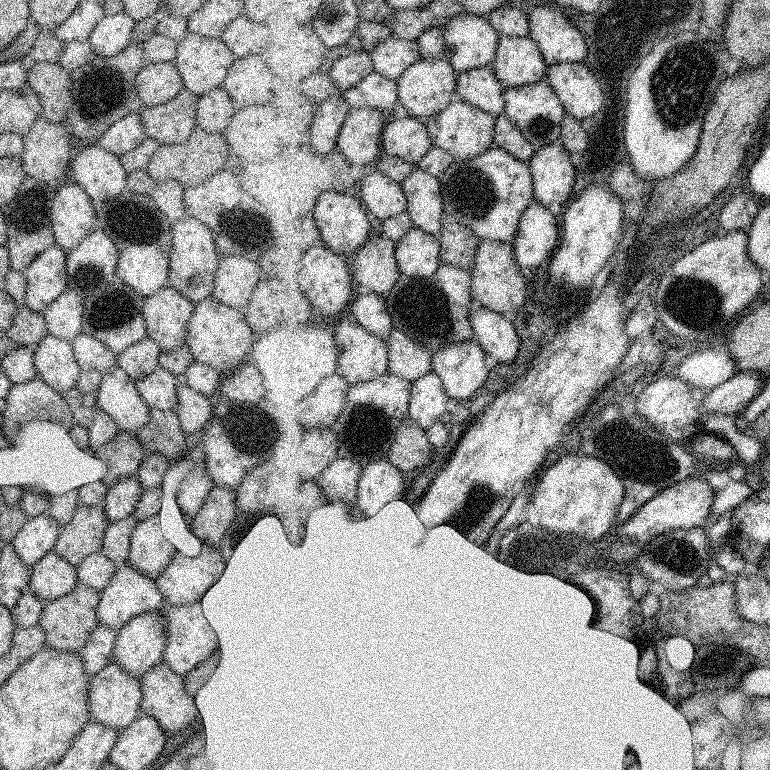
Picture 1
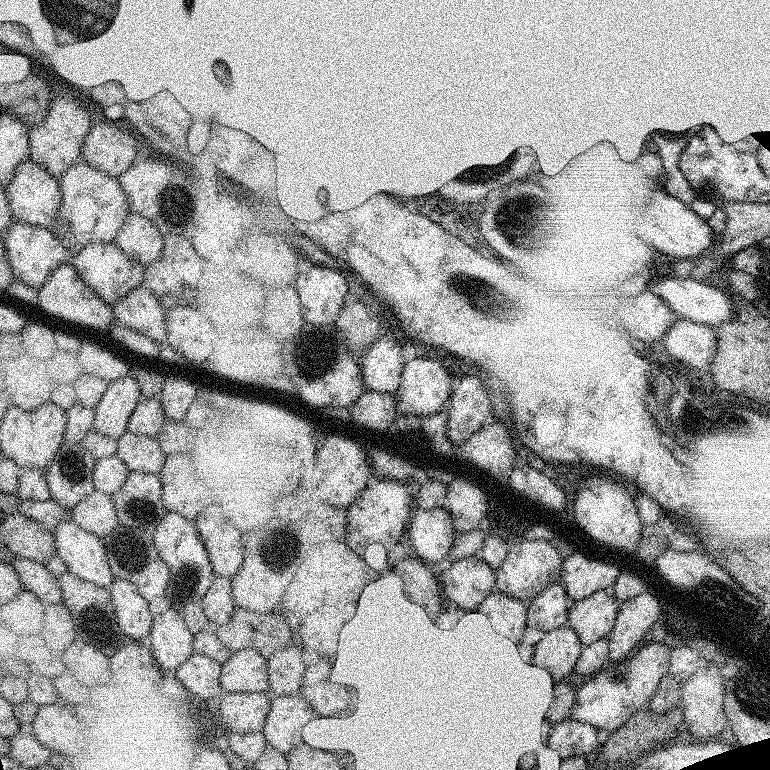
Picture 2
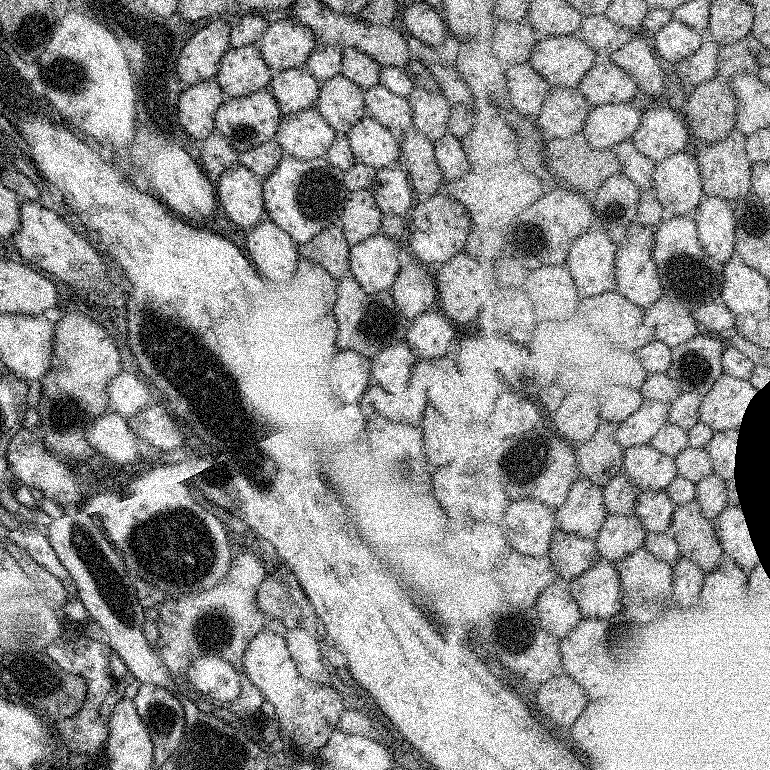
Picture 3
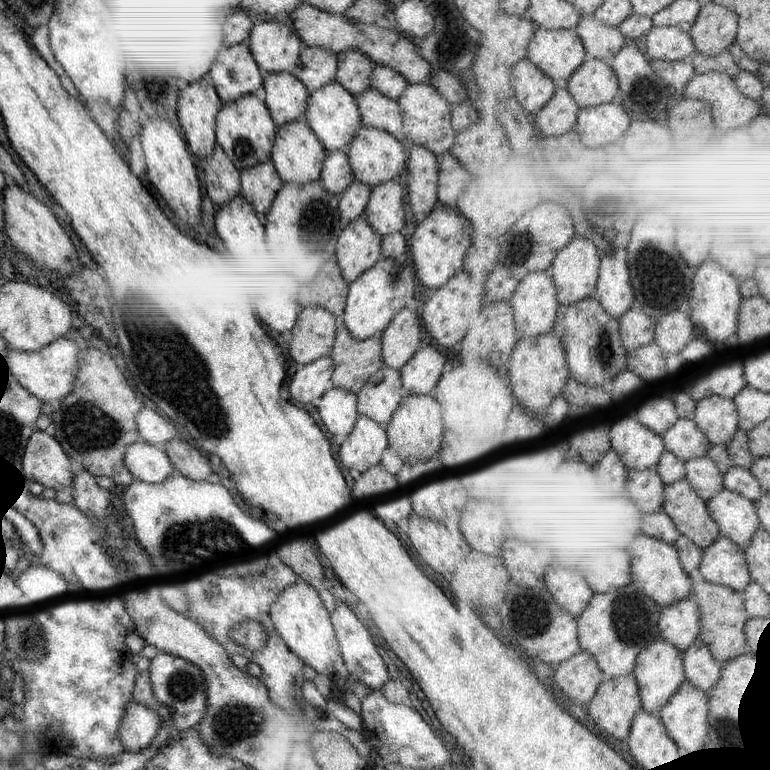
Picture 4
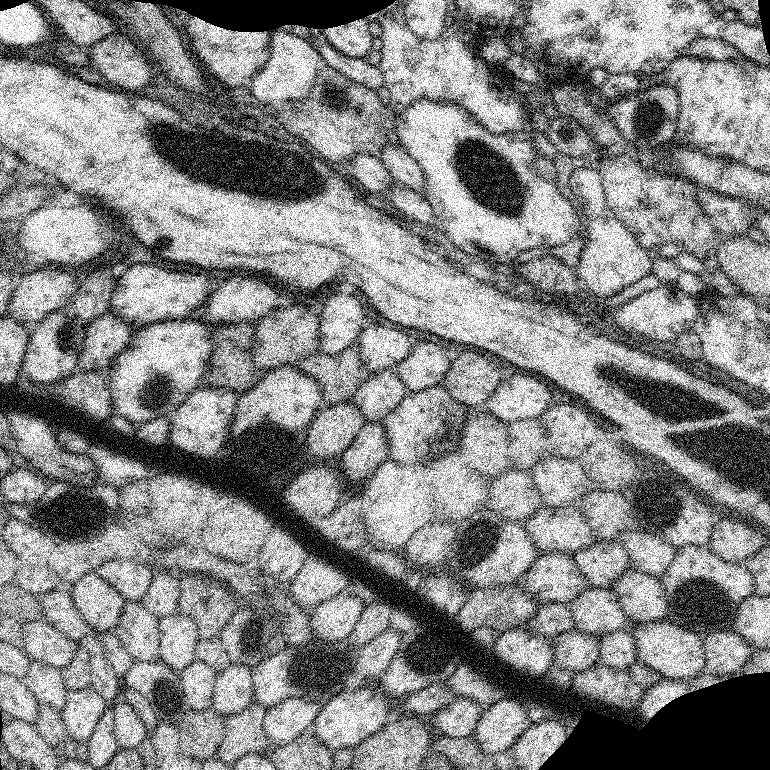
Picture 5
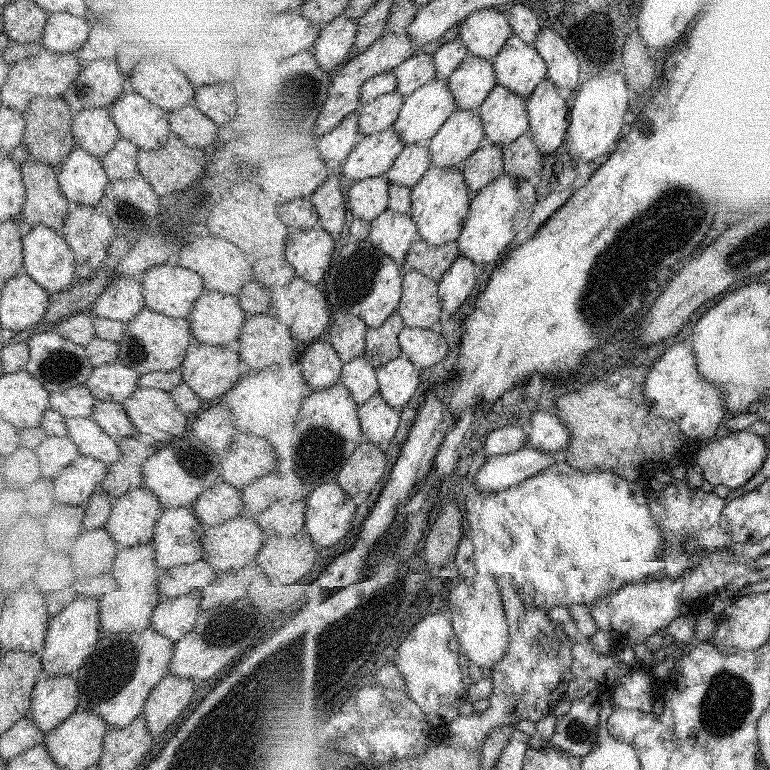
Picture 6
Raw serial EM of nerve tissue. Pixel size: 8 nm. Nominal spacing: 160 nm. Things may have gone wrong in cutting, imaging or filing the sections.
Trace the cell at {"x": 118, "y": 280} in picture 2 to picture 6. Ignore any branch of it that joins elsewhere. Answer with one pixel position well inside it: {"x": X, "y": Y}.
{"x": 127, "y": 605}

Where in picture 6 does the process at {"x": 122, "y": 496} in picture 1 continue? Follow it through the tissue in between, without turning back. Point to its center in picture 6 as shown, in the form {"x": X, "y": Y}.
{"x": 61, "y": 527}

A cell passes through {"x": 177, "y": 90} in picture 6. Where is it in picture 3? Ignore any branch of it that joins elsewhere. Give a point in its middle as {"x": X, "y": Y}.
{"x": 606, "y": 84}

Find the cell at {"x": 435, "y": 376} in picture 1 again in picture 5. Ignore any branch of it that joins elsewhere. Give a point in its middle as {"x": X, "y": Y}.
{"x": 425, "y": 365}

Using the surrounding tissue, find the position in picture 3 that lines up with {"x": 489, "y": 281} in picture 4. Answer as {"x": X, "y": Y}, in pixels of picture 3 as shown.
{"x": 499, "y": 272}

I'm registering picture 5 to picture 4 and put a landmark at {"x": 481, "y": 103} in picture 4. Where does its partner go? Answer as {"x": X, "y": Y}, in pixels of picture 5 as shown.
{"x": 130, "y": 526}

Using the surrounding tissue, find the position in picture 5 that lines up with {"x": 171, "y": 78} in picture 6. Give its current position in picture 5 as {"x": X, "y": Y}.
{"x": 127, "y": 619}

